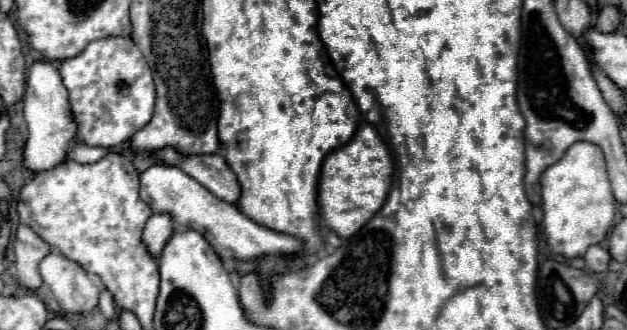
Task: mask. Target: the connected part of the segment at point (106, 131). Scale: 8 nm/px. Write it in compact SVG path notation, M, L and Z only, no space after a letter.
M117 36L95 40L79 56L65 60L59 72L69 90L73 116L79 122L77 140L87 146L121 146L153 116L153 72L131 38Z

